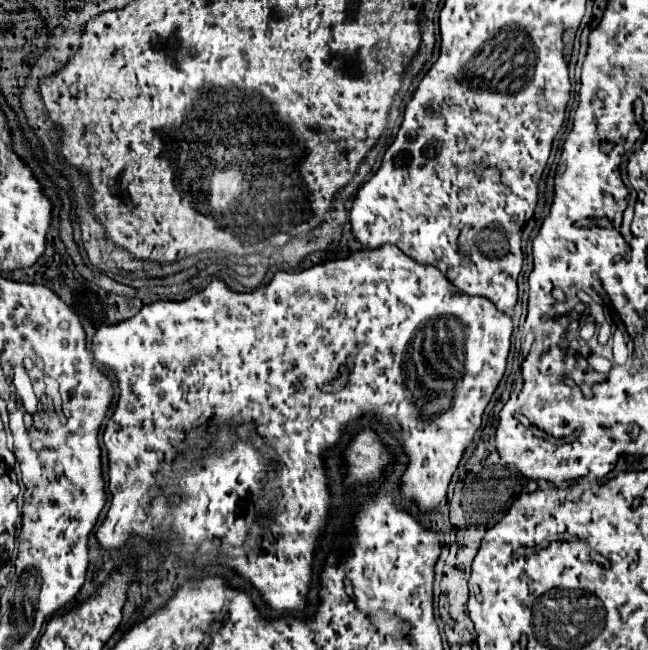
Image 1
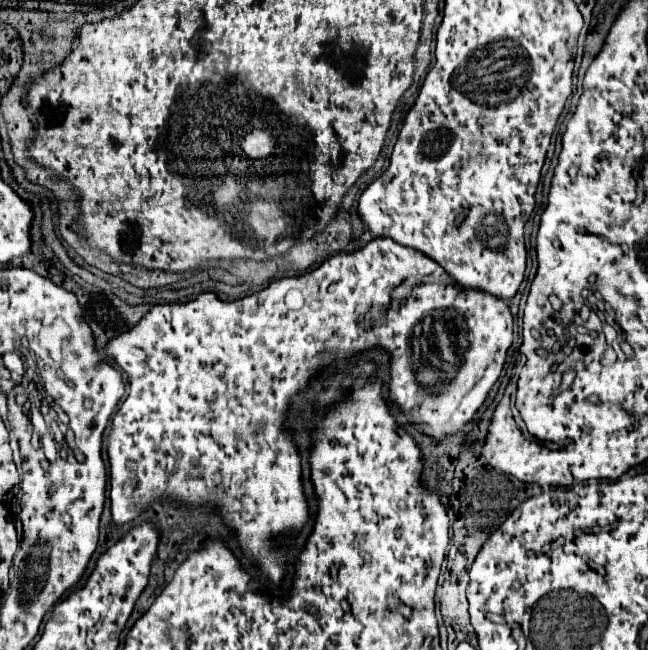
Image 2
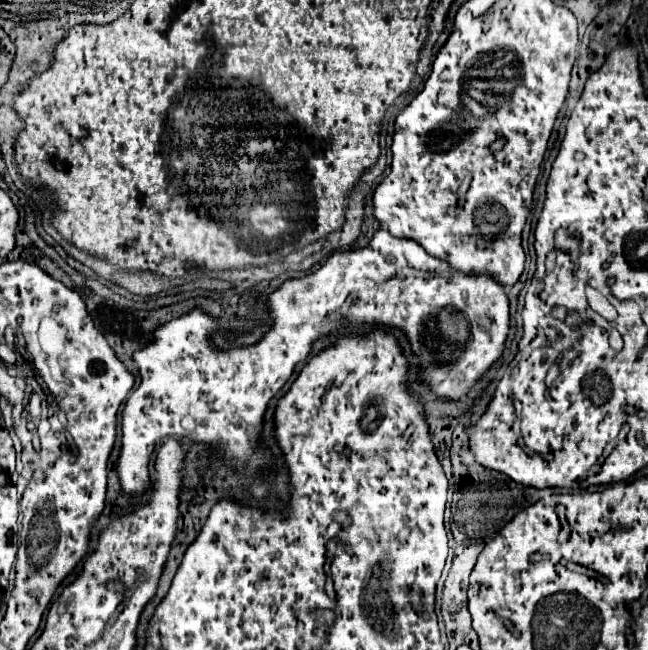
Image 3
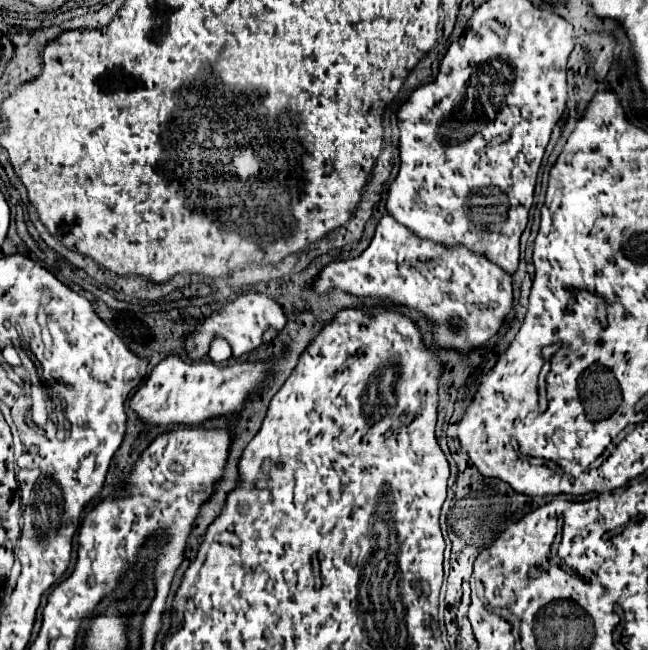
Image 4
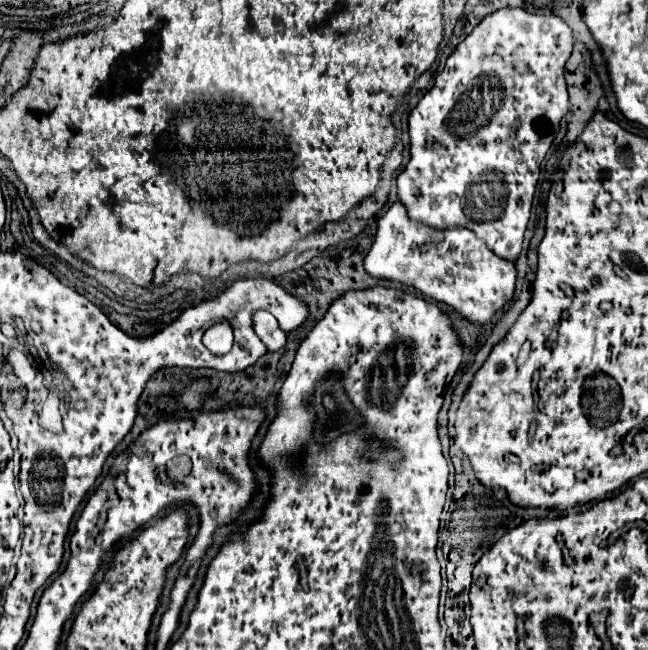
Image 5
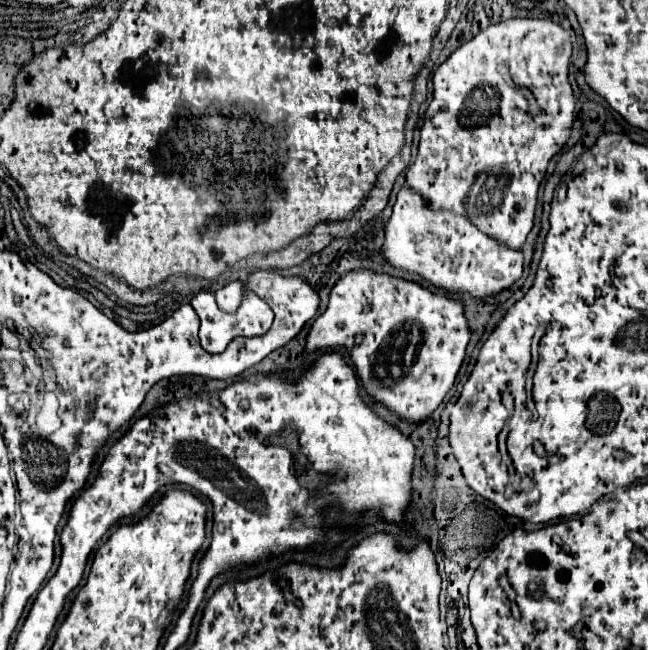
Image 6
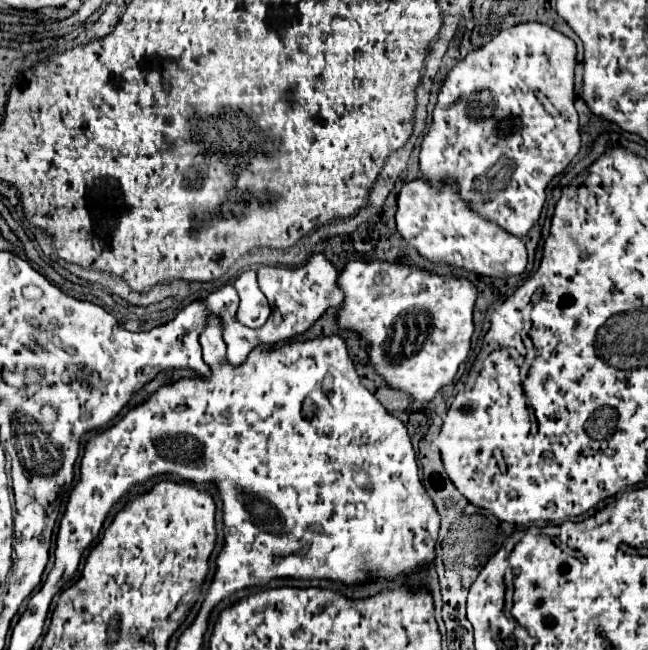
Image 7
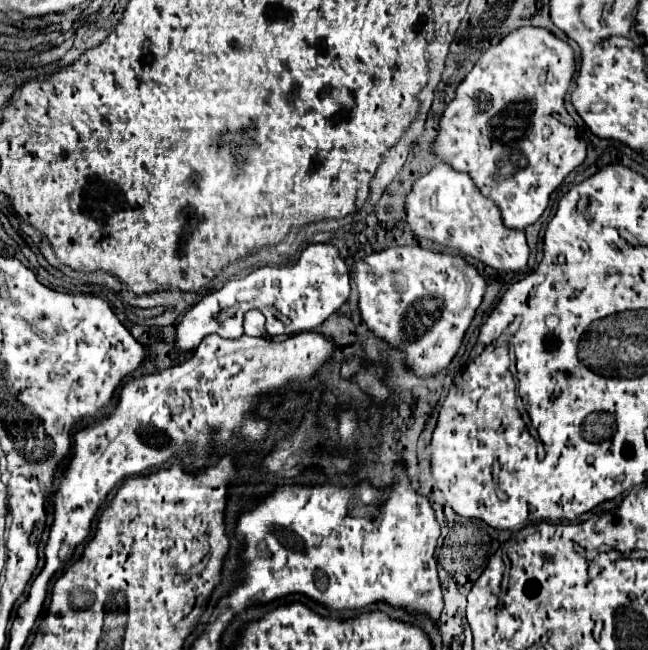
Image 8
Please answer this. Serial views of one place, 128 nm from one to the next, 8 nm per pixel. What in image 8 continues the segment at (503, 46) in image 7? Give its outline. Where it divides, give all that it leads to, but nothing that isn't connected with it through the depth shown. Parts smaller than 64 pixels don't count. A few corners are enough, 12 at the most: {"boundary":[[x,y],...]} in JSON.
{"boundary":[[518,28],[458,84],[432,142],[524,230],[586,158],[576,60]]}

